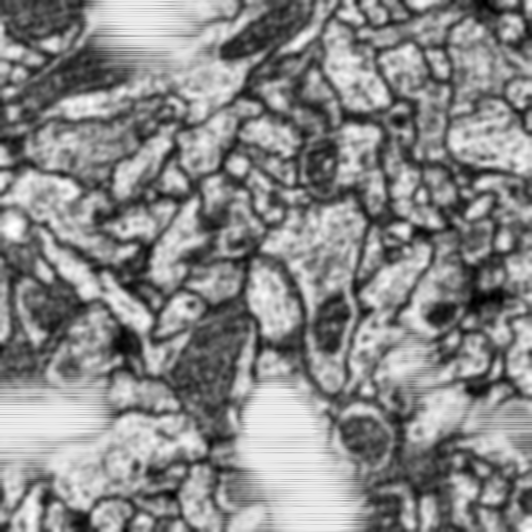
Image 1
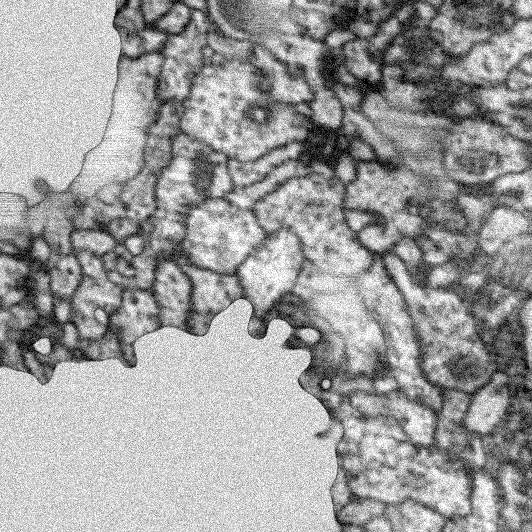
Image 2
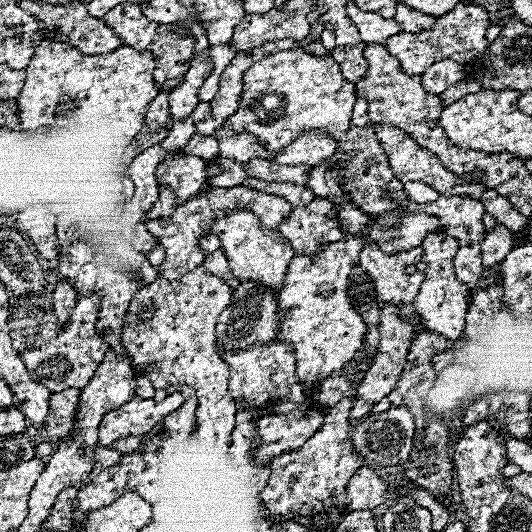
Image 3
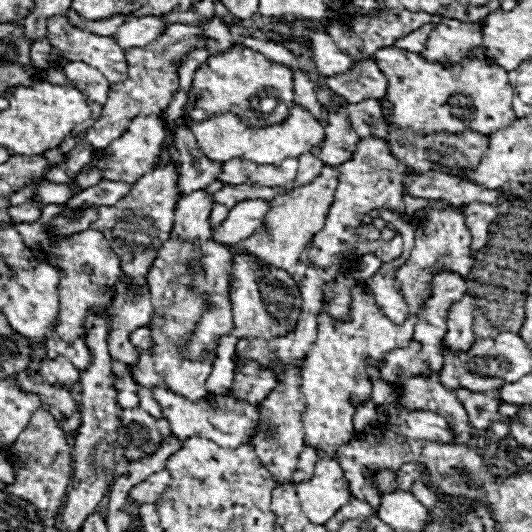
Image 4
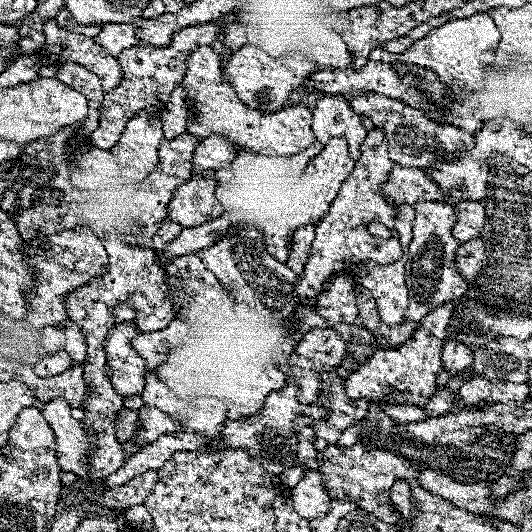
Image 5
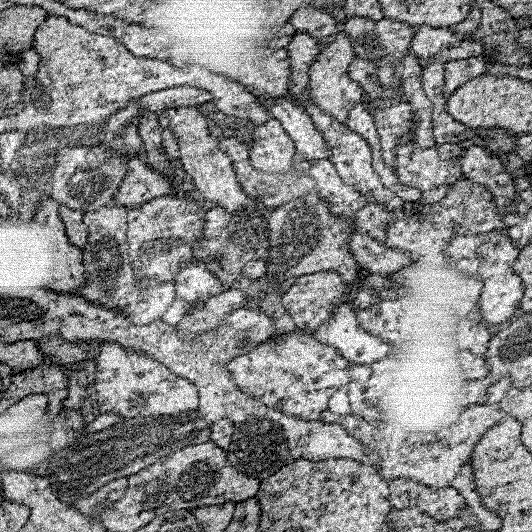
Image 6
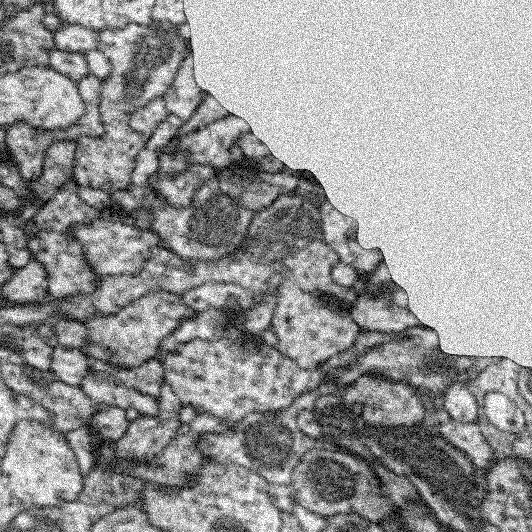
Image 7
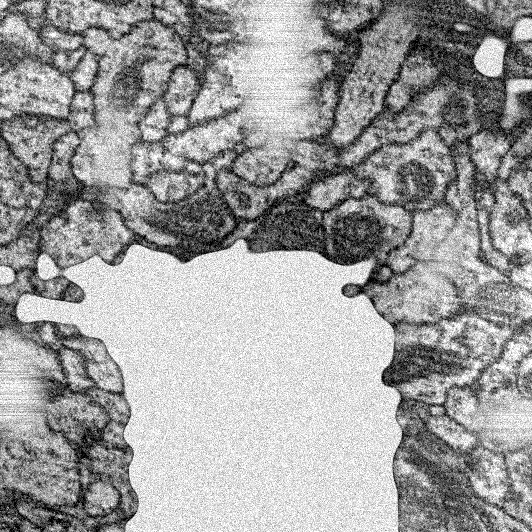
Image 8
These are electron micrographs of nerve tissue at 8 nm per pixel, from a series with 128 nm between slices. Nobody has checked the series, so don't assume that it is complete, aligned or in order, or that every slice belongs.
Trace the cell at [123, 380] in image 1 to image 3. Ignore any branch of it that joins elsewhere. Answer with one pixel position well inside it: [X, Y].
[139, 415]

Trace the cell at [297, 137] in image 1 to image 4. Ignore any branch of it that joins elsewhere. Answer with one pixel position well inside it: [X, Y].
[243, 82]

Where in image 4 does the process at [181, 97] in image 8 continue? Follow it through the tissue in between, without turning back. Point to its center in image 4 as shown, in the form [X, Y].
[225, 138]

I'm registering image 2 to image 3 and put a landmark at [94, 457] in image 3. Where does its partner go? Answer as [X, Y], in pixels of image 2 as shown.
[437, 457]

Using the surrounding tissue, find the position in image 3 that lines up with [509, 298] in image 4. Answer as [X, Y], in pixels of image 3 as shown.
[22, 298]

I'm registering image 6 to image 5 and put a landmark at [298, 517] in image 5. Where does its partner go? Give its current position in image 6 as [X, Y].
[233, 517]

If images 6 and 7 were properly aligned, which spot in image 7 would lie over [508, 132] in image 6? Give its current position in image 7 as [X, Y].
[23, 132]

